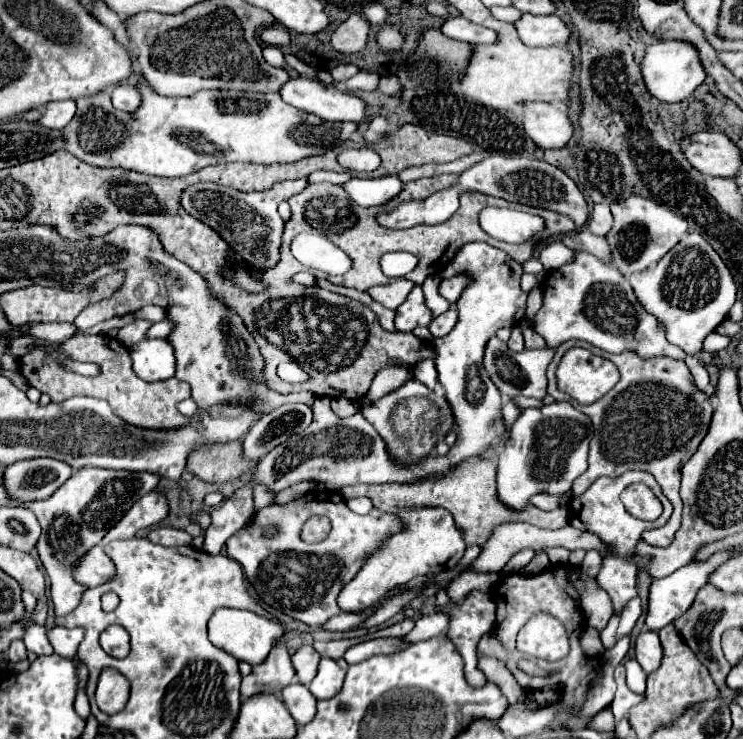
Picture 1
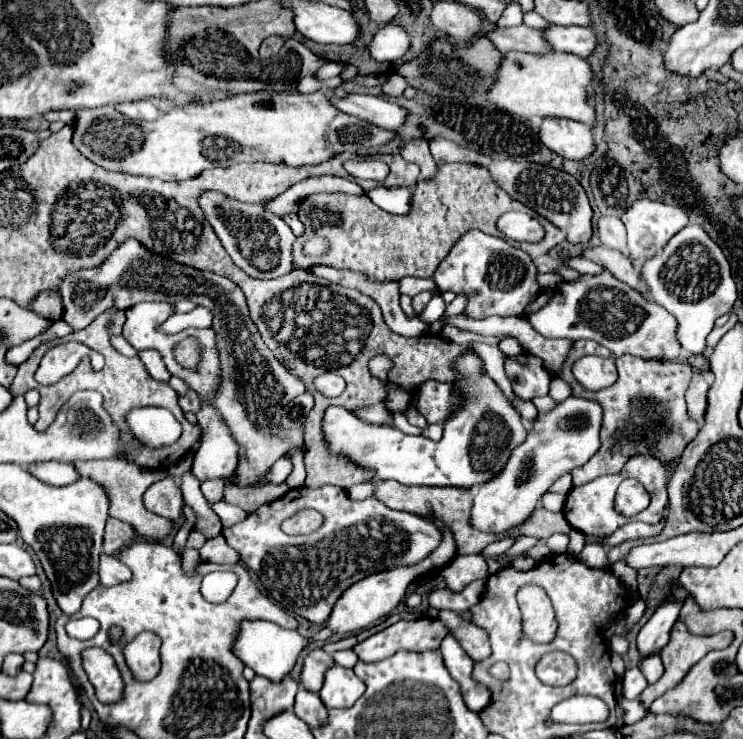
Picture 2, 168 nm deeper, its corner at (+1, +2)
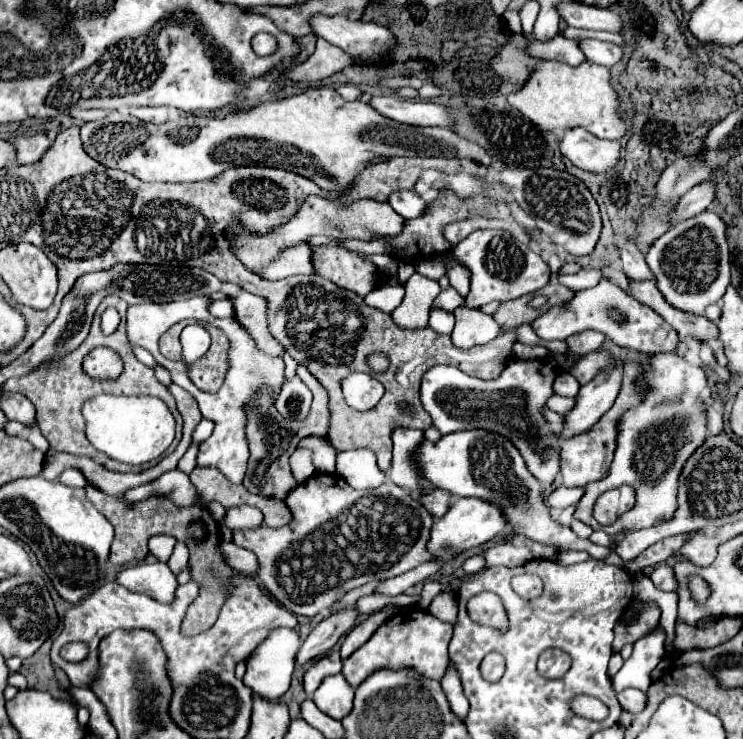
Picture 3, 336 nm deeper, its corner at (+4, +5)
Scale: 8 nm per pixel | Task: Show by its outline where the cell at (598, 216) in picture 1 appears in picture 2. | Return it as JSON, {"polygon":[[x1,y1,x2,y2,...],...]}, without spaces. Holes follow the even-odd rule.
{"polygon":[[602,215,598,219,598,237,600,237,602,245,606,245,610,249,618,249,624,255,628,255,628,249,626,249,626,229,624,229,624,223,618,217]]}

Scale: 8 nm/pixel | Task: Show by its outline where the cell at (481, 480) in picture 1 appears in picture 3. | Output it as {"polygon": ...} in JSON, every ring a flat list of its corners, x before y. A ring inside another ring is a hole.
{"polygon":[[429,488,429,490,425,492,425,496,419,498,419,500,421,500,421,504,423,504,433,516,441,518,441,516,449,510,449,498,451,498,451,496,449,496,445,490]]}

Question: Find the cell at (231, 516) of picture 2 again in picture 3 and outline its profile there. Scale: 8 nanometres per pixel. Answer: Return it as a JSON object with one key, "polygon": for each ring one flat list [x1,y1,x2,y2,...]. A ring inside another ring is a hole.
{"polygon":[[237,506,227,510,225,520,221,520,221,526,231,530,247,530,257,528,263,524,263,514,253,506]]}

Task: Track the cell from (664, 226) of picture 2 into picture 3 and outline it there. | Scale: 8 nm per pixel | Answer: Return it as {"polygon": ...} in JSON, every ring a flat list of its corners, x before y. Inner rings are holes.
{"polygon":[[703,182,703,184,697,184,693,186,681,200,679,204,675,206,675,210,671,212,671,222,677,224,681,220,687,220,687,218,693,218,697,216,699,212,707,210,715,198,715,182]]}

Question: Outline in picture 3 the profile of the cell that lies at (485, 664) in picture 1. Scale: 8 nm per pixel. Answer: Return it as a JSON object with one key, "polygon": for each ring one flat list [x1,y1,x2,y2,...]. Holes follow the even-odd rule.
{"polygon":[[441,592,439,596,435,596,431,606,429,606,429,612,435,614,443,622,455,624,457,622,457,600,455,600,455,594,453,592]]}

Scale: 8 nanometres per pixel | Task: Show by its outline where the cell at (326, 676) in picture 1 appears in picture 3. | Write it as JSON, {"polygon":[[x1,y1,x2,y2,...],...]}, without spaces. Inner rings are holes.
{"polygon":[[333,674,321,682,313,700,321,706,321,710,325,710,325,714,343,720,353,708,353,694,355,690,345,682,345,678,341,674]]}

